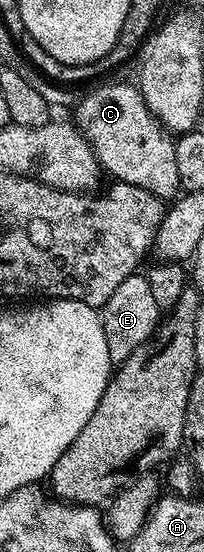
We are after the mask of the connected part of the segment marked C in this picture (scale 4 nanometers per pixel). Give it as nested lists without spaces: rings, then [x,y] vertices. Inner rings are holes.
[[[103,84],[95,88],[75,108],[73,123],[82,131],[83,137],[89,142],[93,154],[99,159],[99,167],[116,181],[129,186],[141,186],[141,190],[149,190],[157,199],[167,202],[180,195],[179,175],[177,174],[177,154],[175,140],[159,123],[159,119],[149,110],[145,98],[139,93],[138,87],[131,84]]]

